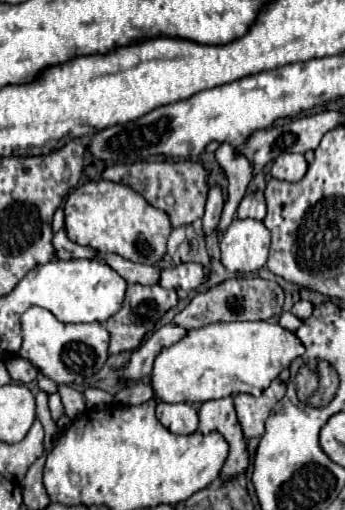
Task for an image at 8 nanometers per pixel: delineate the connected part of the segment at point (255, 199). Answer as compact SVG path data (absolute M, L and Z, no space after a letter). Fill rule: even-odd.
M255 191L255 193L247 193L239 205L239 211L237 211L237 217L239 219L257 219L257 221L263 221L267 215L267 207L265 207L265 195L263 191Z

